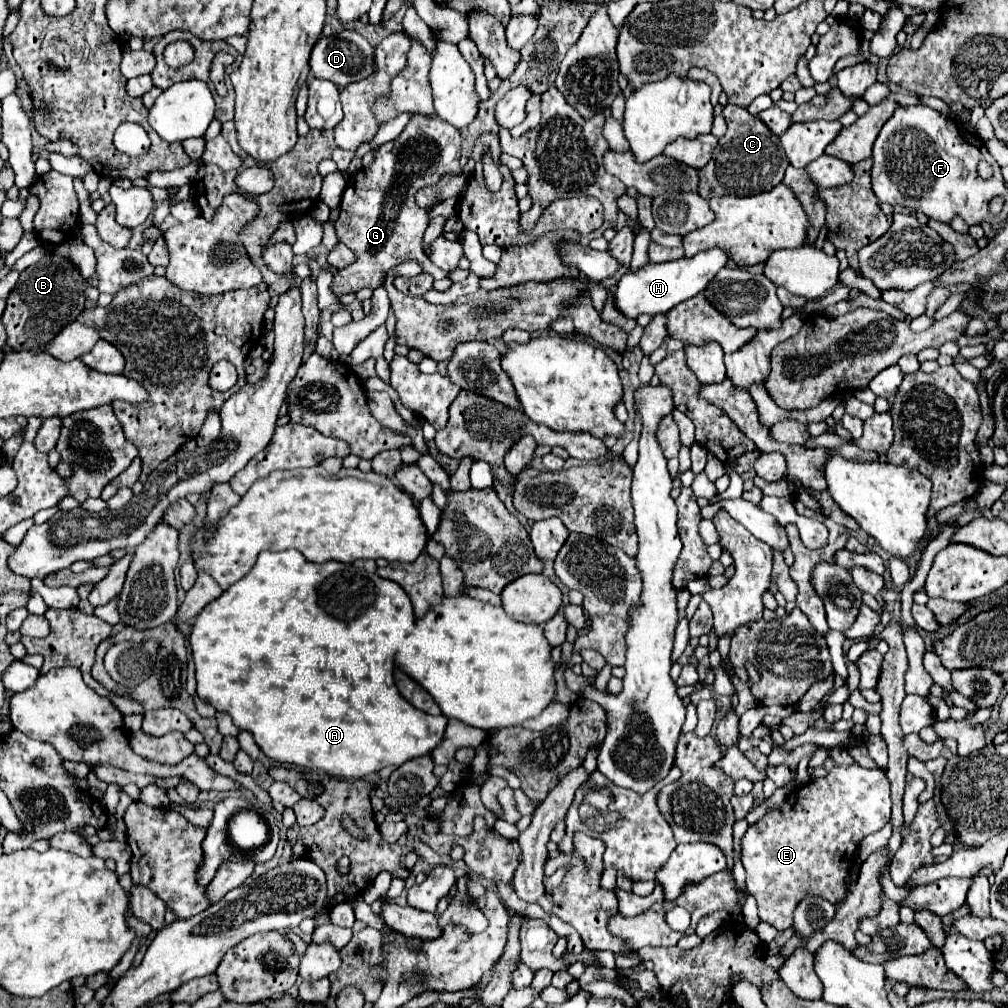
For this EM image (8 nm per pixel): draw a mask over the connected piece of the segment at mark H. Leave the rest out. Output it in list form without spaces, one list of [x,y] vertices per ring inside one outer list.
[[[713,247],[707,251],[699,251],[693,257],[681,257],[667,263],[648,264],[636,272],[628,271],[619,279],[613,294],[616,307],[626,316],[636,319],[641,314],[656,315],[671,311],[681,301],[695,297],[705,291],[713,281],[717,271],[721,271],[729,261],[729,253],[725,249]]]

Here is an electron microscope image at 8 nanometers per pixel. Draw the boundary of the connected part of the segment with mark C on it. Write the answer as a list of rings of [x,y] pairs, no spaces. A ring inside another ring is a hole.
[[[729,103],[723,109],[723,117],[727,121],[727,133],[719,139],[719,145],[713,151],[713,159],[699,171],[699,195],[707,201],[711,197],[723,195],[757,195],[781,183],[789,161],[781,149],[779,137],[745,107]]]

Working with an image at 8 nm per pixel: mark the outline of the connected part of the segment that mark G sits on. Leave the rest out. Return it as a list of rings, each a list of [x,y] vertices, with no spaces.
[[[413,115],[411,123],[395,141],[381,145],[375,163],[349,179],[335,227],[339,241],[355,253],[355,261],[345,269],[335,271],[335,279],[331,283],[335,297],[357,293],[363,287],[381,287],[387,271],[405,261],[417,261],[423,271],[435,279],[449,277],[447,271],[433,265],[425,255],[421,239],[429,221],[425,217],[425,209],[415,205],[415,193],[425,185],[433,185],[433,181],[445,173],[461,173],[459,151],[461,135],[453,125],[439,117]]]

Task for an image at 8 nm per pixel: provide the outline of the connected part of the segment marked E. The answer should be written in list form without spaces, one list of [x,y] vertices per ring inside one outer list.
[[[859,765],[851,767],[835,767],[829,771],[827,777],[815,779],[809,785],[795,789],[785,803],[767,813],[757,823],[749,825],[747,833],[743,835],[743,853],[741,861],[747,871],[747,891],[757,899],[759,905],[759,919],[771,923],[777,931],[791,927],[793,923],[793,909],[801,899],[807,895],[825,897],[833,905],[843,899],[845,887],[843,879],[853,864],[855,849],[859,841],[889,823],[891,817],[891,797],[885,773],[879,769],[863,769]]]

